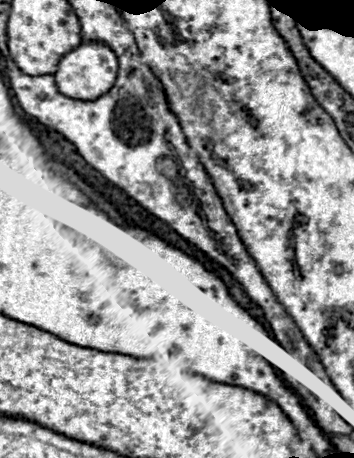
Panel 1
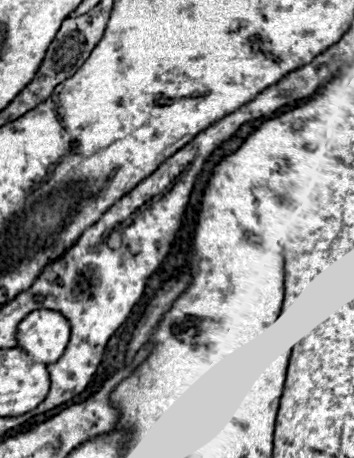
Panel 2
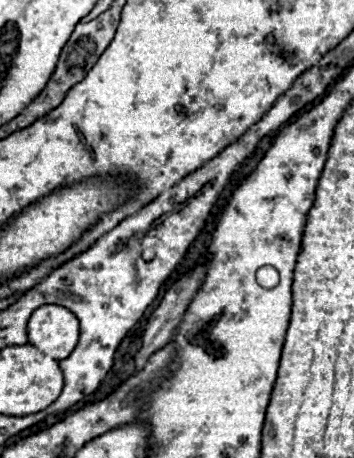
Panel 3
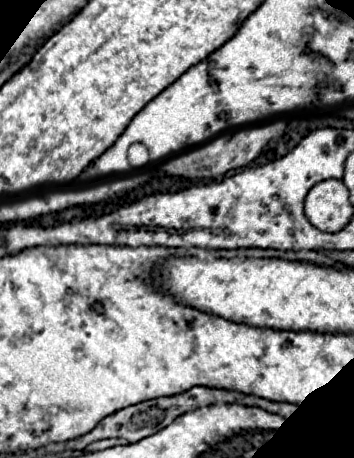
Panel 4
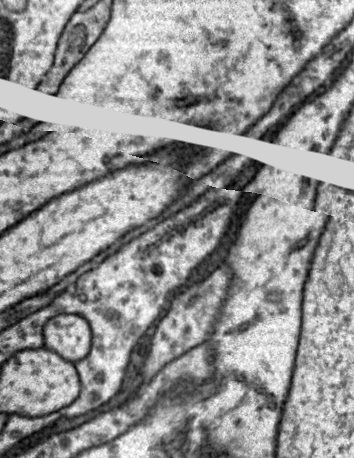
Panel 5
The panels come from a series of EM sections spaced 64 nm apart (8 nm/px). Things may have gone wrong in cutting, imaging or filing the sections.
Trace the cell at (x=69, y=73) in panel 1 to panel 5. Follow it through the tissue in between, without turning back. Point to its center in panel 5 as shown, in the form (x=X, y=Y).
(x=69, y=335)

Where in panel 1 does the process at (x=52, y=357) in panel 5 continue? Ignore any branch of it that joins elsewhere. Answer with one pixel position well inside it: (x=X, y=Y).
(x=41, y=30)

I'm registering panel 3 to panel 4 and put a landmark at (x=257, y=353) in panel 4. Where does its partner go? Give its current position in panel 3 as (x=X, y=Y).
(x=30, y=169)

